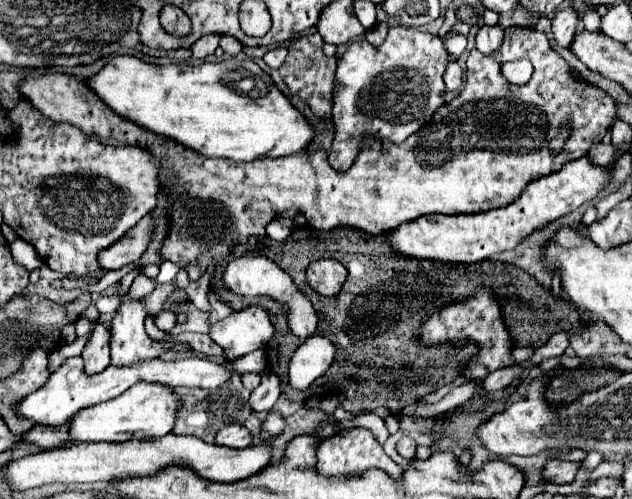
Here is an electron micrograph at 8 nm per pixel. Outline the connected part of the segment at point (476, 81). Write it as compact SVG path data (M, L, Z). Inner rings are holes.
M511 26L511 28L505 30L503 46L501 46L501 50L499 50L495 56L485 56L485 54L481 54L479 50L473 50L473 52L469 54L469 58L467 58L467 80L465 80L463 90L453 98L451 104L443 104L443 106L435 112L435 116L433 116L419 132L411 134L411 136L409 136L405 142L401 142L401 144L393 144L381 140L369 140L369 142L365 144L363 152L357 156L357 160L355 160L353 166L351 166L347 172L337 172L337 170L333 170L329 162L327 162L327 154L325 154L325 152L319 152L319 150L317 150L317 152L301 150L301 152L291 154L291 156L283 156L283 158L261 158L261 160L247 162L247 164L233 164L233 162L223 160L223 158L221 158L221 160L205 158L205 156L201 156L201 154L197 154L197 152L193 152L193 150L189 150L189 148L185 148L185 146L181 146L181 144L175 144L173 140L167 140L167 138L161 138L161 136L157 136L157 134L151 134L151 132L139 128L137 124L133 124L133 122L129 122L129 120L117 116L117 114L115 114L113 110L109 110L109 108L107 108L107 106L105 106L105 104L103 104L103 102L101 102L101 100L85 86L85 84L79 84L75 78L69 78L67 74L45 74L45 76L37 76L37 78L27 78L27 80L19 86L19 90L21 90L23 96L27 96L27 98L33 102L33 106L35 106L43 116L47 116L47 118L53 120L53 122L77 126L81 132L85 132L85 134L89 134L89 136L99 136L99 140L101 140L103 144L109 144L109 146L119 146L119 144L135 146L135 144L137 144L139 148L143 148L143 150L155 154L155 158L161 160L161 162L159 162L159 184L161 184L161 194L167 198L169 234L167 234L167 238L165 238L163 244L161 244L159 256L161 256L161 260L171 260L171 262L179 264L183 270L185 270L191 262L197 262L199 268L201 268L201 274L207 272L209 262L215 262L215 266L221 266L221 264L227 260L227 256L233 254L235 246L247 244L251 236L259 236L259 238L261 238L265 226L267 226L271 220L275 220L281 212L289 210L291 206L297 208L299 212L303 212L303 214L307 216L309 224L311 224L313 228L317 228L317 230L333 230L333 228L339 228L339 226L349 226L349 228L363 230L363 232L369 232L369 234L383 234L383 232L389 232L389 230L397 228L397 226L403 224L403 222L415 220L415 218L425 216L425 214L435 214L435 212L439 212L439 214L473 214L473 212L483 212L483 210L491 210L491 208L499 208L499 206L511 204L511 202L523 192L523 188L525 188L525 184L527 184L529 180L535 180L535 178L539 178L539 176L547 176L547 174L551 174L551 172L557 172L565 162L575 160L575 158L581 158L591 146L599 144L599 142L603 140L603 136L607 134L607 130L611 128L613 120L615 120L615 102L613 102L613 98L611 98L605 90L593 86L593 84L589 84L589 82L579 80L579 78L573 74L573 68L569 66L569 62L567 62L559 52L553 50L551 40L547 38L545 32L529 30L529 28L521 28L521 26ZM517 58L527 58L527 60L531 60L531 64L533 64L533 76L531 76L531 80L529 80L527 84L523 84L523 86L513 86L513 84L509 84L507 80L503 80L503 76L501 76L501 72L499 72L499 68L501 68L503 62L517 60ZM565 120L571 124L571 134L569 134L569 138L567 138L567 150L561 150L561 152L557 152L557 154L555 154L555 152L549 152L549 144L551 144L551 140L553 140L555 136L559 136L561 124L563 124Z

